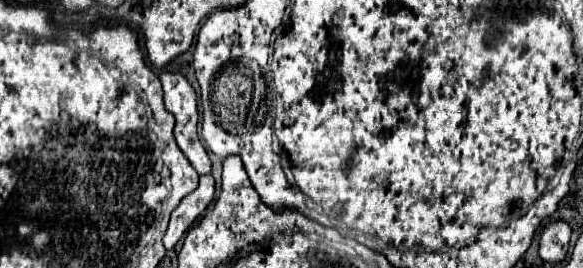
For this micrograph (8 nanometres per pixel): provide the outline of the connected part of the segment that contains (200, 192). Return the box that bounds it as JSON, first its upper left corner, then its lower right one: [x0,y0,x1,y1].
[163,174,215,250]

